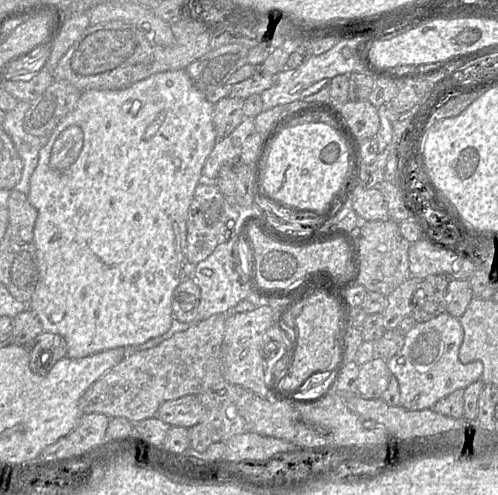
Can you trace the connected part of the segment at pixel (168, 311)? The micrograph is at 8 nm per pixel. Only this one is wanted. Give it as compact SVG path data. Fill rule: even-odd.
M185 69L170 70L155 73L145 79L142 79L131 86L119 90L87 90L83 91L73 111L68 113L54 128L47 143L40 149L39 160L36 169L34 170L29 185L28 200L36 208L38 216L34 226L34 241L37 250L37 258L39 262L39 281L35 292L29 302L29 309L39 319L43 332L53 333L61 336L67 346L67 357L83 358L94 353L114 349L124 348L133 349L134 347L147 342L148 340L164 334L173 322L172 316L172 296L176 287L182 281L183 266L185 265L185 231L190 205L194 199L195 190L198 184L202 181L202 171L204 164L212 152L218 137L213 124L214 104L209 102L205 94L199 91L193 84L191 78Z

